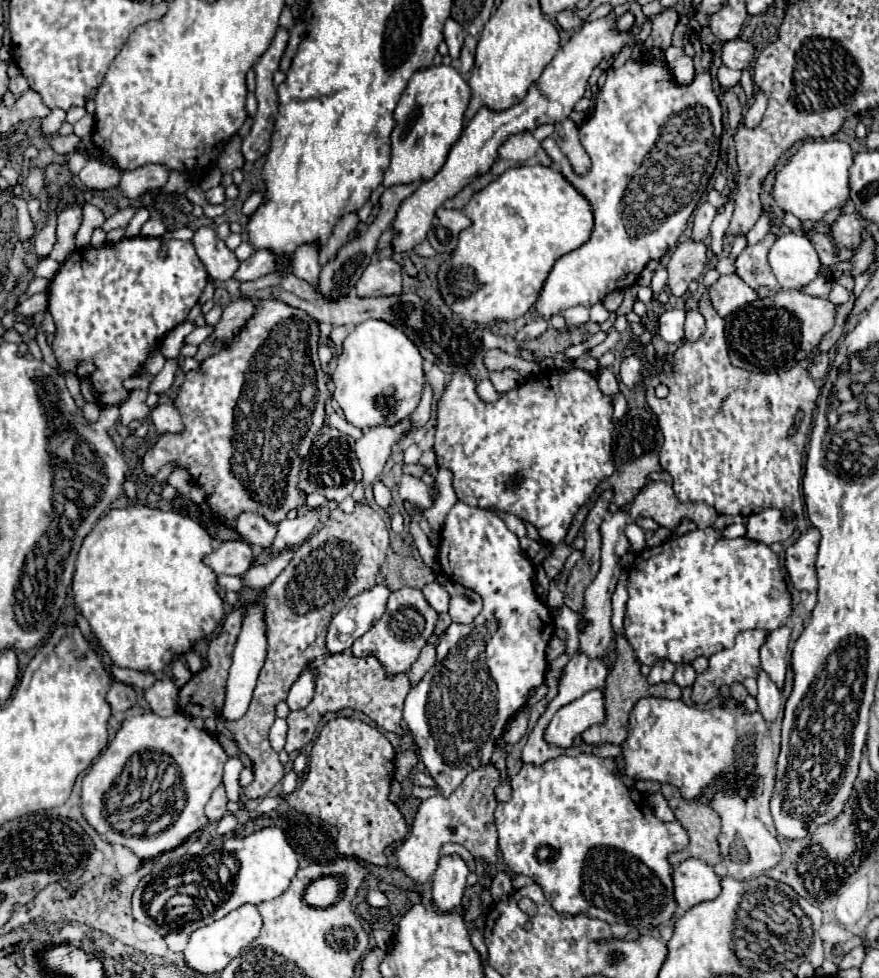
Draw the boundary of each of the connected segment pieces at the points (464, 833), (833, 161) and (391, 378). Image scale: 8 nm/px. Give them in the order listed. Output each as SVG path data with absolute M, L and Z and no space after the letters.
M488 764L486 768L476 768L466 776L466 780L452 792L452 796L444 798L442 794L424 800L414 816L408 836L396 848L396 860L400 870L416 884L428 884L432 880L434 868L438 866L440 846L446 842L458 842L466 846L474 858L484 858L488 862L496 862L496 848L498 848L498 834L494 826L494 810L496 798L494 788L500 784L498 770Z
M808 140L796 154L784 160L774 176L772 198L784 210L800 220L820 220L828 210L844 206L848 200L848 168L854 152L840 140Z
M366 320L346 336L342 352L336 358L338 366L332 374L336 384L334 398L340 404L346 422L362 430L372 426L394 426L408 418L420 402L424 372L418 348L404 334L404 356L382 356L382 348L392 346L390 342L396 336L398 328L386 324L384 320Z

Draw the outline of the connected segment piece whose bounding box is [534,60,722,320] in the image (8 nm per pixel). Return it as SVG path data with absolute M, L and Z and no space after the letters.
M636 60L626 62L618 70L610 70L604 86L596 98L596 110L580 126L580 142L586 148L592 168L584 178L578 178L552 138L542 140L546 154L560 166L562 176L588 200L594 214L594 230L586 244L560 256L550 270L542 292L534 304L536 316L552 318L572 306L592 306L614 290L624 290L636 284L640 272L650 260L660 260L678 244L688 218L706 192L708 180L720 160L722 110L720 100L712 88L710 72L702 72L690 86L680 86L674 76L660 62Z

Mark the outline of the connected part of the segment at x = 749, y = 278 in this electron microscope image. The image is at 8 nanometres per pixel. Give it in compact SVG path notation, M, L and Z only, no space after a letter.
M774 230L766 234L766 238L754 246L746 246L744 252L736 260L736 274L742 276L746 284L750 284L754 290L768 288L768 290L780 290L780 284L774 280L774 274L770 272L766 252L770 250L770 244L776 240Z

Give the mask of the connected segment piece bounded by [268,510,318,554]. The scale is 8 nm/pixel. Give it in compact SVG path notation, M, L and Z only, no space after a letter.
M308 510L306 514L294 520L282 520L282 524L278 524L274 542L268 548L268 554L278 554L286 548L298 548L312 534L316 524L318 524L318 510Z

